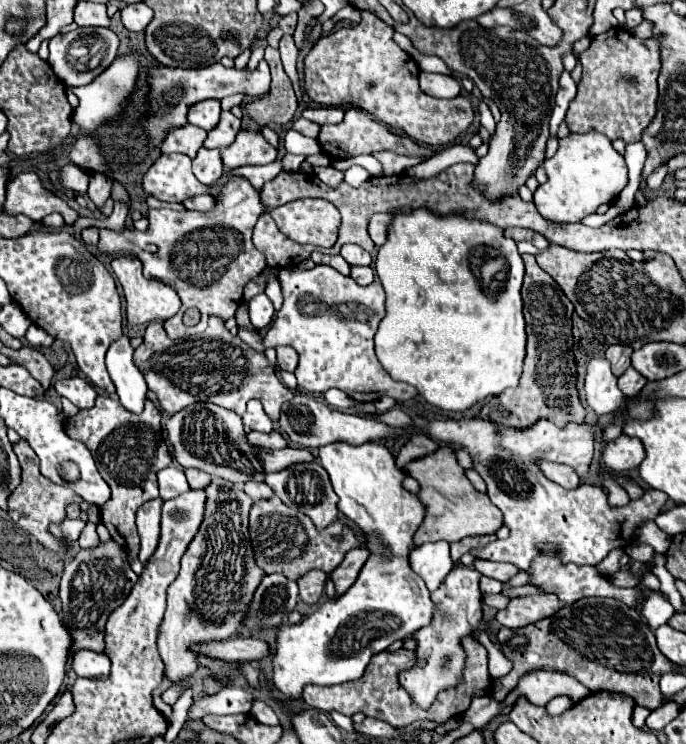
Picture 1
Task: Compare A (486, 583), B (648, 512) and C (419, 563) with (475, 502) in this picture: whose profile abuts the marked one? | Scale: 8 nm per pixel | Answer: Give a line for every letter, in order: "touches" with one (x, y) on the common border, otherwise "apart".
A: apart
B: touches (496, 506)
C: touches (432, 541)

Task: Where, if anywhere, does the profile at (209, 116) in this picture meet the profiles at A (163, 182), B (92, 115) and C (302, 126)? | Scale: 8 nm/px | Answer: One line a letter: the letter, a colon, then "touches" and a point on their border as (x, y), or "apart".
A: apart
B: apart
C: apart

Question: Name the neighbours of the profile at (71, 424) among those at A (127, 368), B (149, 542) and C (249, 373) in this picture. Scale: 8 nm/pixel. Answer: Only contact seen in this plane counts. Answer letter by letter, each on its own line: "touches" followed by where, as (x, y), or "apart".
A: touches (131, 410)
B: touches (136, 525)
C: touches (157, 404)

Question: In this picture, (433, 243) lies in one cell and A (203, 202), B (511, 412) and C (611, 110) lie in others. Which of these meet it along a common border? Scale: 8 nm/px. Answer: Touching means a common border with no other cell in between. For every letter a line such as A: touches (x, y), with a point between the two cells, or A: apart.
A: apart
B: touches (525, 334)
C: apart

